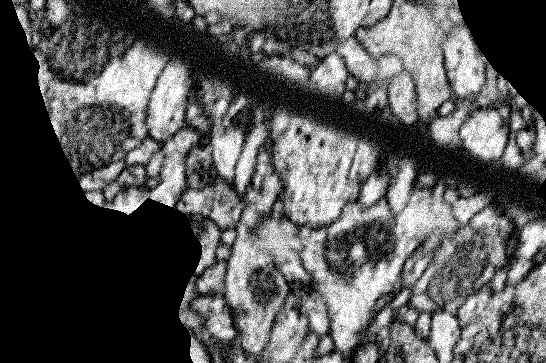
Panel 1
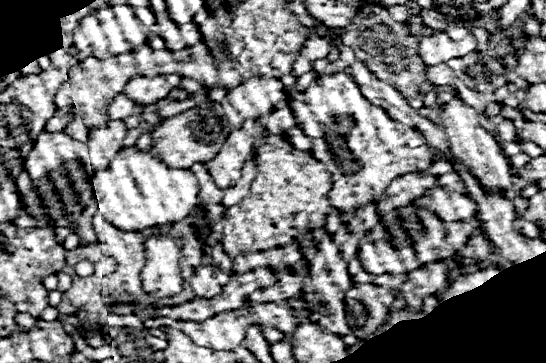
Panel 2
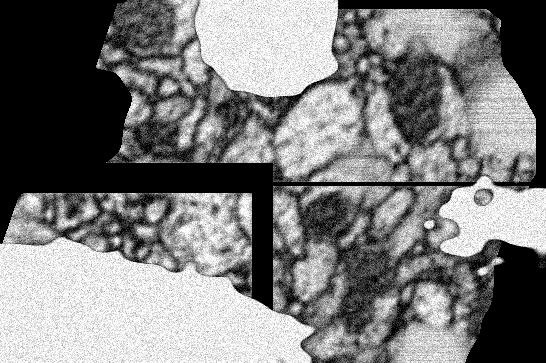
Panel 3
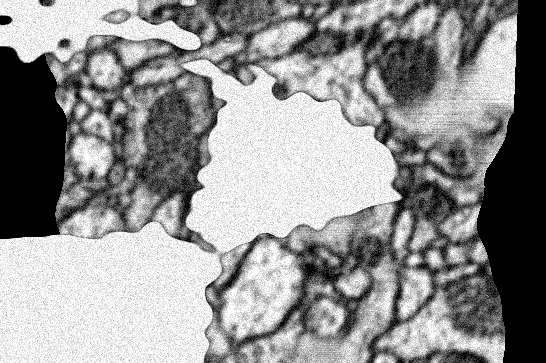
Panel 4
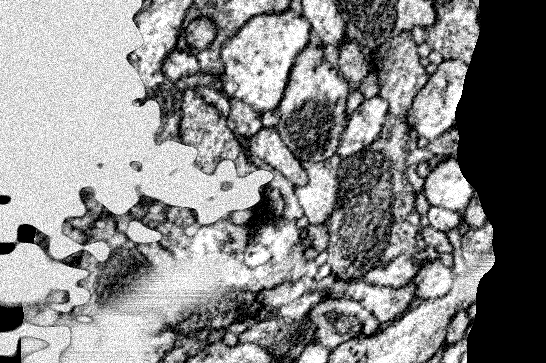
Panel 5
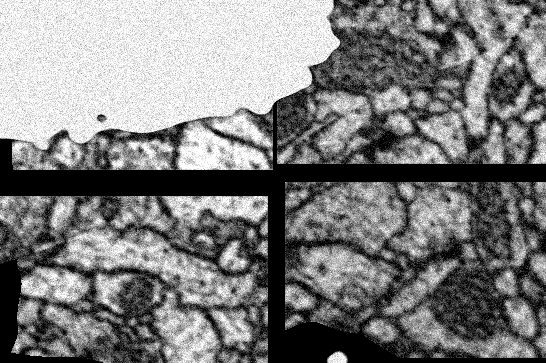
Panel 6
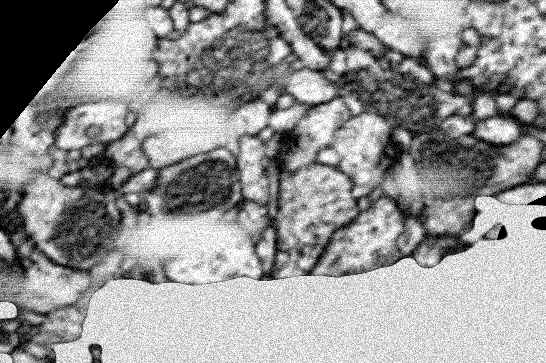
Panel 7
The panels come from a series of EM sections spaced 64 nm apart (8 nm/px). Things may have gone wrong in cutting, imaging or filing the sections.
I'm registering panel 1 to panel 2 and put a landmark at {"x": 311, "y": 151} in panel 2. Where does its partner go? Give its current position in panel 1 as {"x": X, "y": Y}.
{"x": 355, "y": 200}

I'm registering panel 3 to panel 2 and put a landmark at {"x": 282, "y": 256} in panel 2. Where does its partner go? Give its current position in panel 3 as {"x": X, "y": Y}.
{"x": 210, "y": 158}

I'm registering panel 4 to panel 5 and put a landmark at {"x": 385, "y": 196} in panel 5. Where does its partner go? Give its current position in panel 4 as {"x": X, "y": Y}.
{"x": 149, "y": 148}

